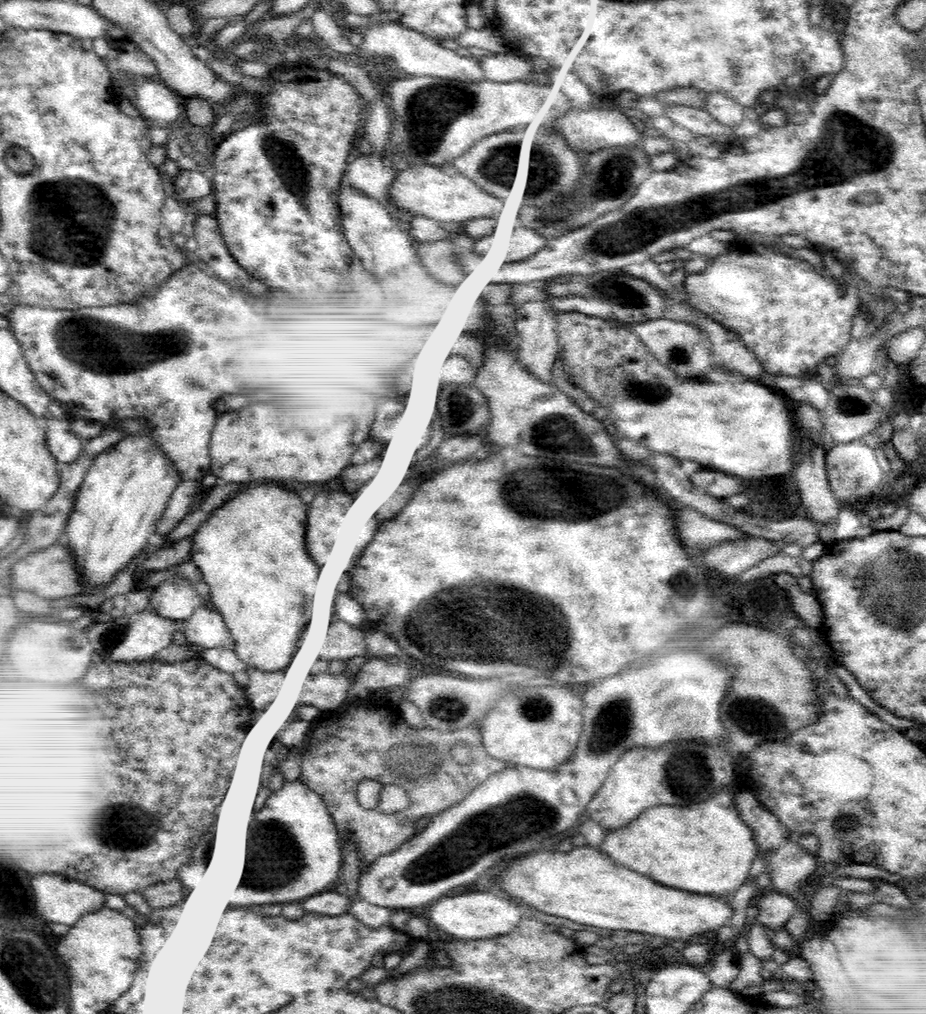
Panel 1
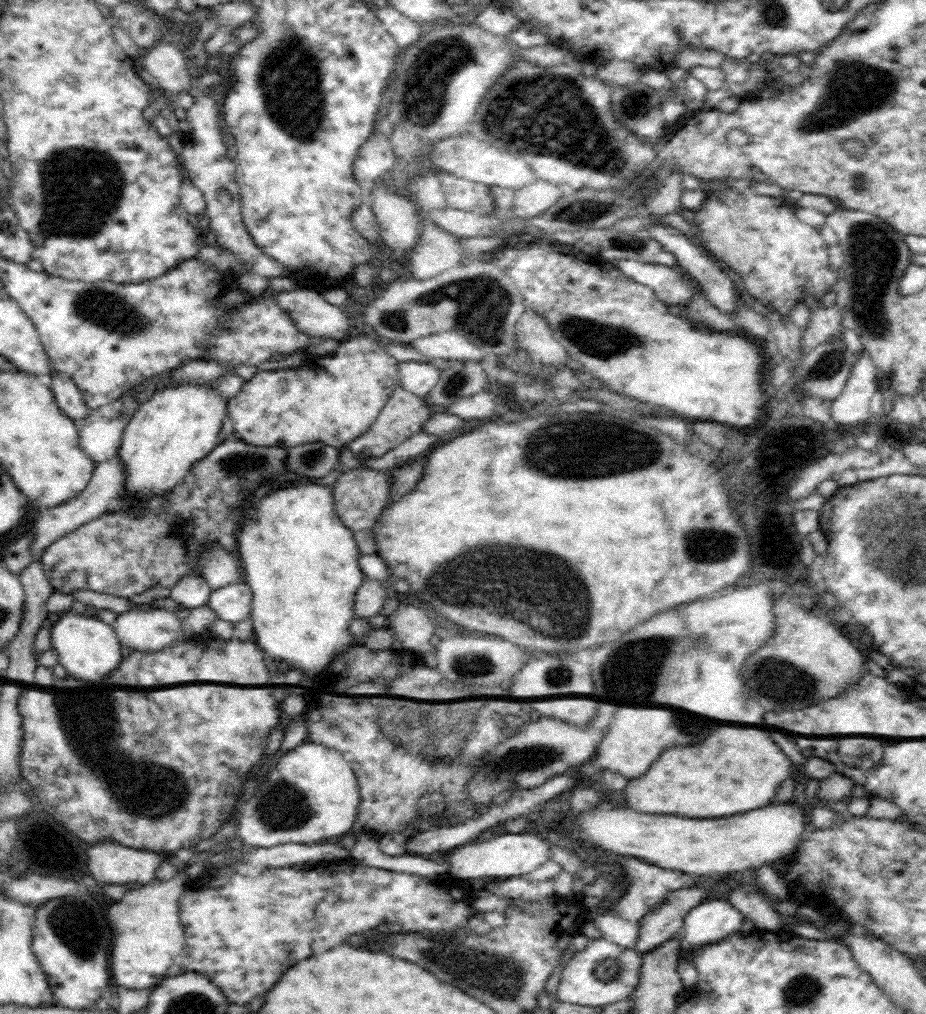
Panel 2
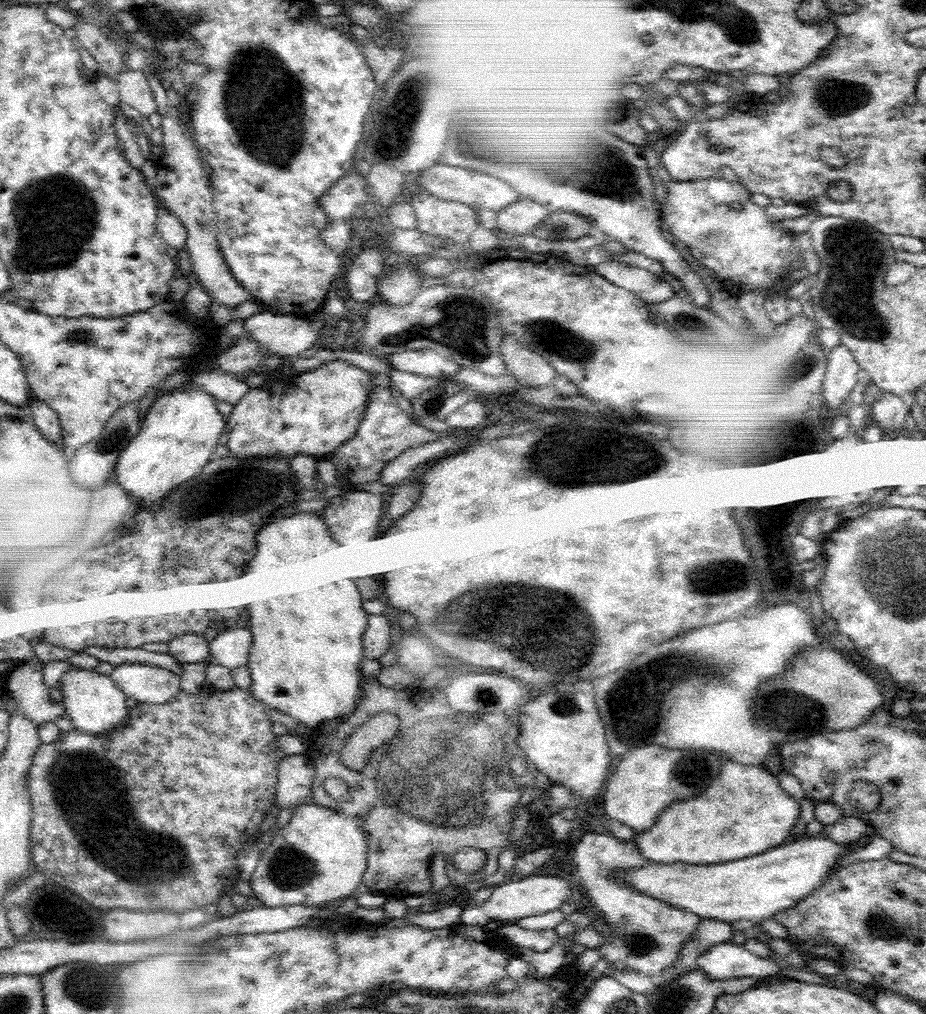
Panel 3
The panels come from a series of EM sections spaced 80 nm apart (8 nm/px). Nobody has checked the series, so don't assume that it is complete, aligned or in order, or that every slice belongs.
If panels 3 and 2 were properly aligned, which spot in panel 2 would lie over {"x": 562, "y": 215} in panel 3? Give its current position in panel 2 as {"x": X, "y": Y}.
{"x": 586, "y": 203}

